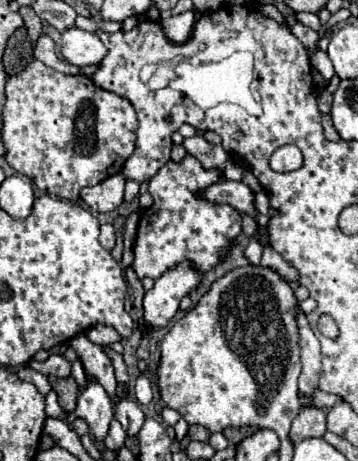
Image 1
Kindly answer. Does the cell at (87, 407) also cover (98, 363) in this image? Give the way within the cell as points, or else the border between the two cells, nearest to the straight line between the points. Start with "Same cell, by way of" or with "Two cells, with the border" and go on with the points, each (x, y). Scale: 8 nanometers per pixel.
Two cells, with the border (88, 380), (96, 381), (98, 384), (101, 384), (104, 387), (104, 390), (108, 393), (108, 396), (112, 399), (112, 402), (115, 403)

